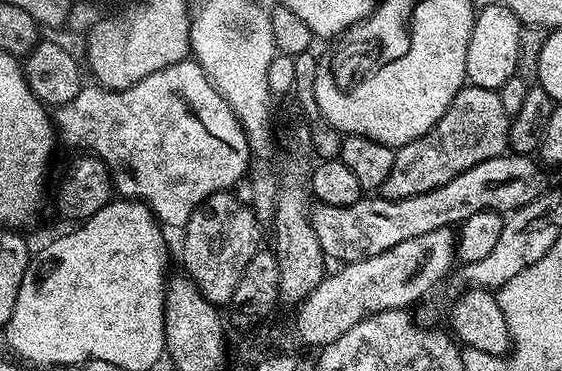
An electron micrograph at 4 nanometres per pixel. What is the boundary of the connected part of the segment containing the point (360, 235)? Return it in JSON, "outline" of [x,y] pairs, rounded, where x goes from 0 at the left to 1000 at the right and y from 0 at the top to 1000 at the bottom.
{"outline":[[[900,410],[874,431],[859,431],[859,442],[845,442],[845,453],[831,453],[831,464],[810,474],[810,485],[795,485],[795,496],[767,518],[753,518],[746,528],[731,528],[717,539],[646,528],[632,550],[616,555],[564,544],[555,558],[550,590],[560,615],[560,636],[568,636],[568,668],[575,668],[580,698],[593,704],[594,695],[600,712],[637,706],[653,701],[660,690],[674,690],[674,679],[689,679],[689,668],[703,668],[703,658],[717,658],[717,647],[731,647],[731,636],[753,636],[758,625],[774,625],[774,615],[811,612],[838,582],[845,582],[845,571],[861,566],[911,571],[931,553],[945,550],[945,539],[972,520],[968,464],[972,466],[954,423]]]}

